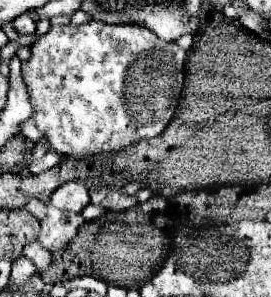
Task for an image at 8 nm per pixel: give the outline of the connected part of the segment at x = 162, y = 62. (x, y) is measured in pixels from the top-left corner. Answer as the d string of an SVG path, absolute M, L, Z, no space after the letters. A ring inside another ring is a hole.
M91 20L87 24L81 24L81 26L73 26L73 24L67 24L67 26L51 26L49 32L45 36L41 36L31 46L31 58L27 62L23 62L23 80L25 80L25 84L27 84L29 92L31 92L31 104L35 108L35 112L33 112L35 124L37 124L39 130L43 130L49 146L53 150L57 150L63 156L73 156L73 158L87 156L87 154L109 152L109 150L119 150L119 148L125 148L125 146L133 144L135 140L159 136L169 126L169 122L173 120L175 110L177 110L177 104L179 104L181 90L183 90L183 80L185 80L185 58L187 58L187 52L181 46L177 46L175 42L159 40L151 30L147 30L145 26L137 26L137 24L109 26L105 22Z

